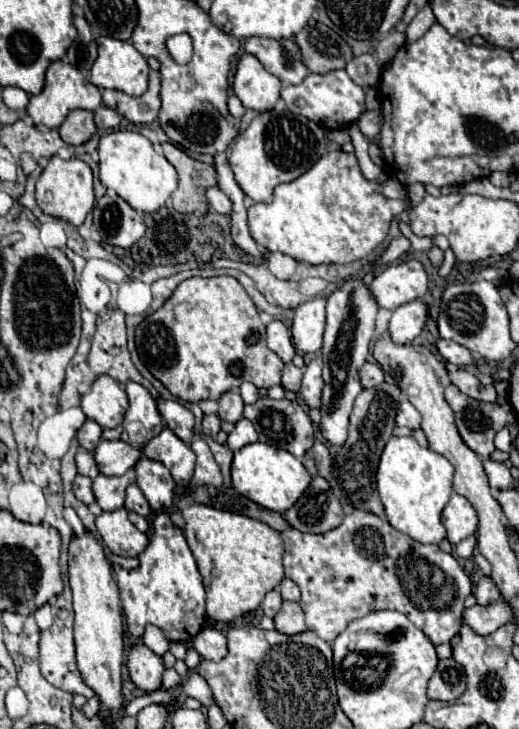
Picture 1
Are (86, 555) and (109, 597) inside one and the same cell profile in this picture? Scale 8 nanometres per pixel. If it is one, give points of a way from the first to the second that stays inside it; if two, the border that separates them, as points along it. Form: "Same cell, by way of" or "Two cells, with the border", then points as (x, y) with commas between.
Same cell, by way of (99, 596)

